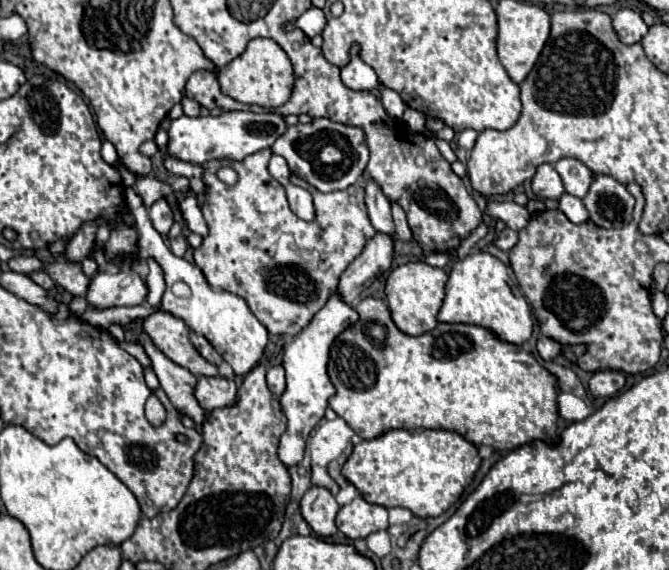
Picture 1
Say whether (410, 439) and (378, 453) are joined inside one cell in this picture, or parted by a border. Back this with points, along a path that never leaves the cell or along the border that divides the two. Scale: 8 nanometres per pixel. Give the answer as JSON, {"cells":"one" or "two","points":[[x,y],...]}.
{"cells":"one","points":[[407,446]]}

